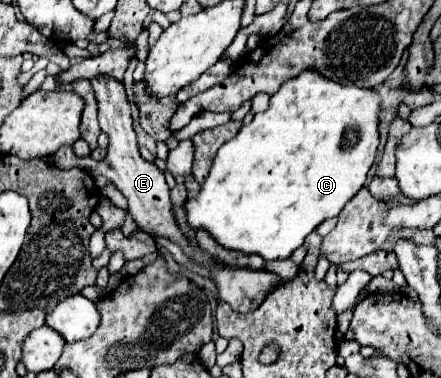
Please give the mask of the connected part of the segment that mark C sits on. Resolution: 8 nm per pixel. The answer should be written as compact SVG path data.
M303 69L297 77L287 79L275 95L271 95L271 105L265 113L259 113L253 117L249 125L243 125L239 133L221 145L217 157L213 159L213 167L209 171L209 177L205 179L197 199L187 201L187 219L193 229L207 229L221 245L227 249L239 249L243 253L259 253L263 259L287 259L295 249L299 249L305 241L305 237L325 219L337 217L345 203L363 187L367 173L371 165L375 163L377 157L377 147L379 147L379 115L381 115L381 95L375 89L369 87L357 87L353 83L339 83L329 77L323 77L315 69Z

